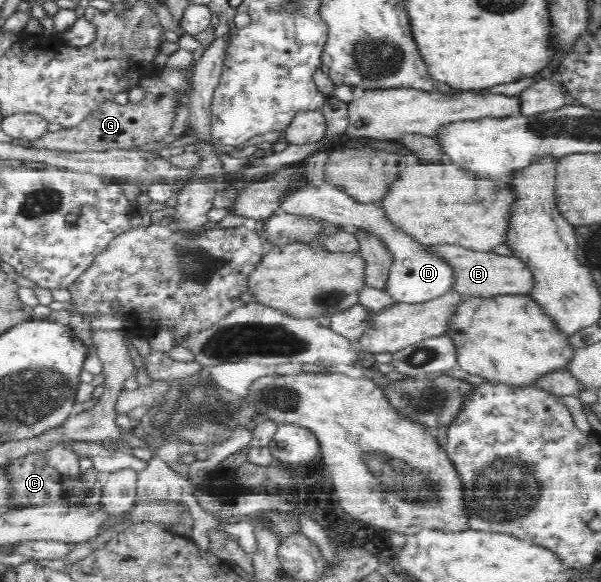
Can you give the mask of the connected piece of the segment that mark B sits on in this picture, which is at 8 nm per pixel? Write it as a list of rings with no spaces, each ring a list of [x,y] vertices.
[[[440,244],[433,246],[446,260],[457,269],[458,281],[454,285],[456,292],[470,297],[492,298],[496,296],[530,296],[537,287],[533,269],[521,257],[498,255],[493,250],[477,250],[458,244]]]

